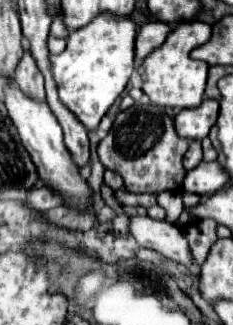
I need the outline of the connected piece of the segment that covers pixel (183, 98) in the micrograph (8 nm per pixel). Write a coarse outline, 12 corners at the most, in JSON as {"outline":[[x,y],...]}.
{"outline":[[180,22],[138,68],[158,106],[204,100],[208,64],[190,50],[210,40],[206,22]]}

